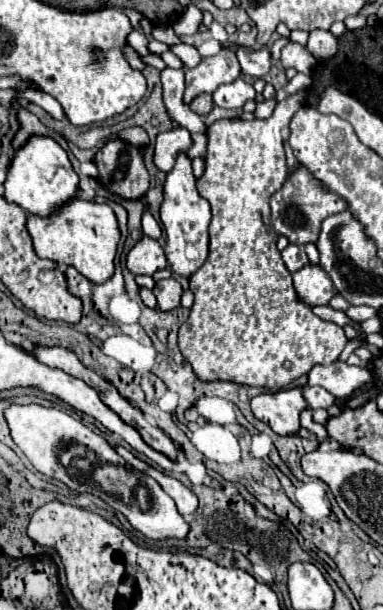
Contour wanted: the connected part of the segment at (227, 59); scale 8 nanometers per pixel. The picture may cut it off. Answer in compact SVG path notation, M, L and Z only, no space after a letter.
M221 49L213 57L201 59L193 69L185 71L185 95L183 101L189 105L201 93L213 93L219 85L231 83L241 75L241 67L231 49Z

